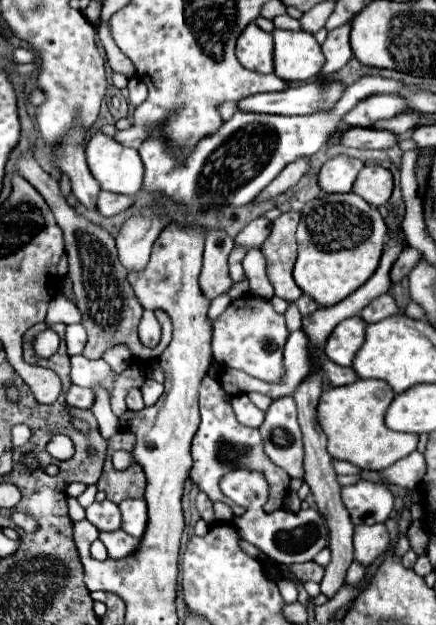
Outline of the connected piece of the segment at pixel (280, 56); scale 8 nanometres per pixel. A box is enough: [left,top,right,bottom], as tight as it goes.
[274,31,324,83]

